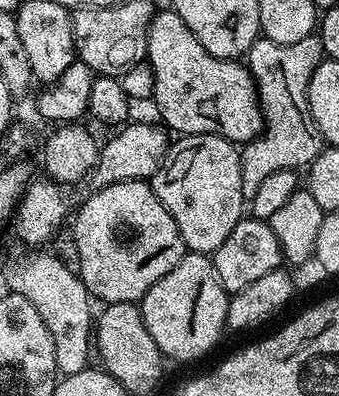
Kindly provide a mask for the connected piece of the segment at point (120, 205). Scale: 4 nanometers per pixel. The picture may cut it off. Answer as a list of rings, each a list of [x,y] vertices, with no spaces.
[[[122,181],[96,188],[96,193],[84,203],[75,217],[75,230],[78,254],[81,257],[81,269],[78,277],[83,281],[90,296],[100,297],[103,303],[112,305],[122,301],[142,302],[149,287],[157,283],[177,263],[181,263],[185,246],[181,239],[181,231],[177,231],[177,223],[173,223],[173,215],[165,211],[165,203],[157,199],[147,181]]]

